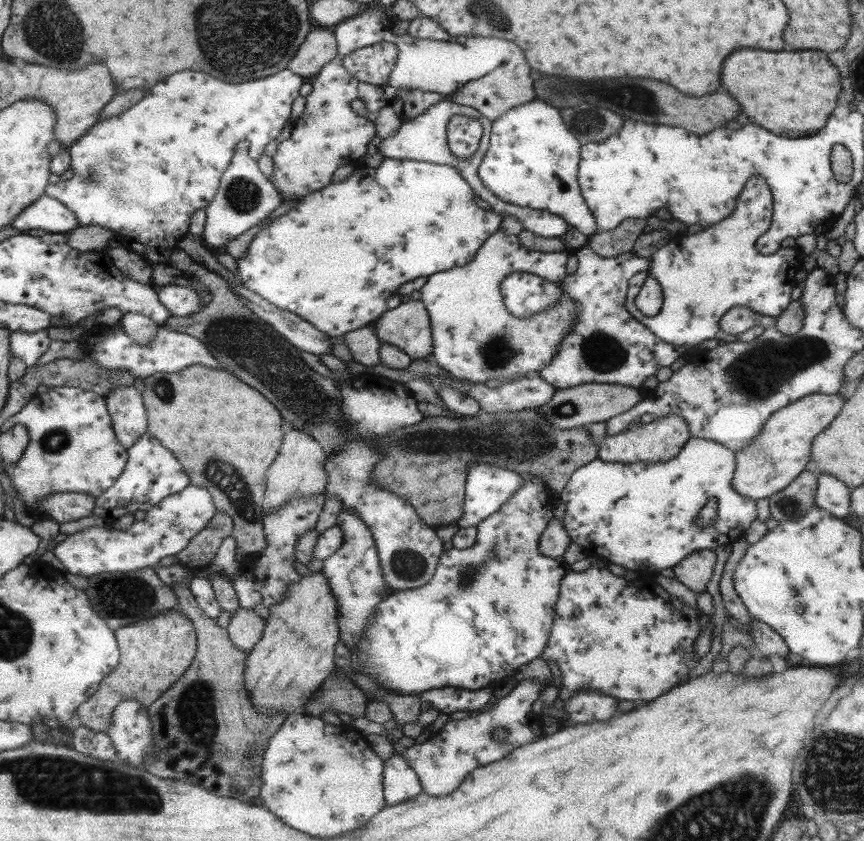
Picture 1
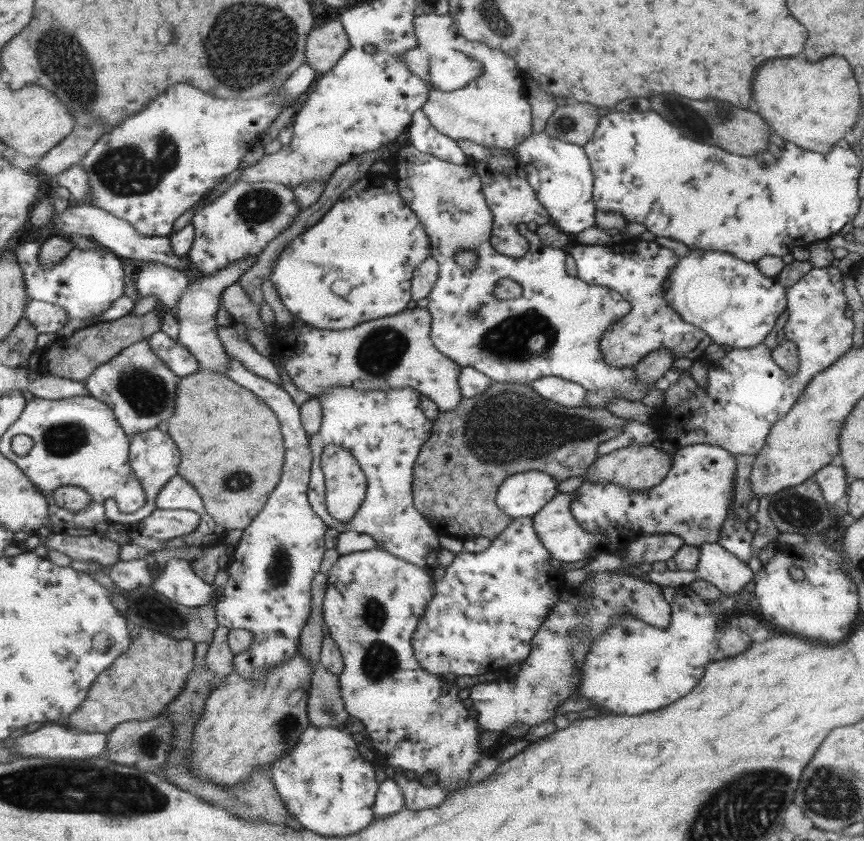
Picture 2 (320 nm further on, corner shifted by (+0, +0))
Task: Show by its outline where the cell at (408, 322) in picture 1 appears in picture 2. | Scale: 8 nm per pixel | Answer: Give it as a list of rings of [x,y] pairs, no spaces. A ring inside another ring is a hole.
[[[415,307],[412,309],[404,309],[398,314],[393,314],[392,316],[377,318],[368,322],[361,322],[358,326],[353,326],[349,329],[319,329],[313,327],[312,325],[305,326],[278,326],[274,323],[275,331],[271,334],[270,339],[273,342],[274,352],[277,354],[277,357],[282,361],[282,367],[286,371],[286,374],[290,377],[290,380],[296,385],[298,390],[310,394],[311,398],[314,396],[319,396],[323,394],[327,388],[331,386],[350,386],[356,390],[390,390],[391,388],[404,388],[412,387],[416,389],[419,393],[427,396],[436,406],[438,407],[439,412],[448,412],[449,410],[454,410],[458,403],[461,401],[463,396],[460,392],[459,387],[459,376],[461,373],[462,367],[458,366],[456,362],[453,362],[450,358],[441,354],[441,352],[434,346],[434,343],[431,341],[430,331],[431,331],[431,314],[427,308]]]

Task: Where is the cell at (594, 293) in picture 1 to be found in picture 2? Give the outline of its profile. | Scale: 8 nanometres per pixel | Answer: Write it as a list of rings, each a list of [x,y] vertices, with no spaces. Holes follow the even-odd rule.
[[[629,239],[610,246],[588,246],[575,245],[572,249],[567,249],[570,257],[574,258],[577,267],[577,277],[587,284],[604,286],[620,294],[624,300],[631,304],[630,312],[612,324],[611,328],[604,333],[600,339],[600,350],[602,358],[606,364],[614,368],[632,368],[649,352],[659,348],[667,348],[674,353],[674,358],[688,358],[698,360],[703,358],[706,347],[712,344],[712,339],[697,326],[684,322],[684,319],[664,300],[664,282],[670,276],[680,257],[676,256],[672,250],[656,242],[646,242],[646,240]]]

